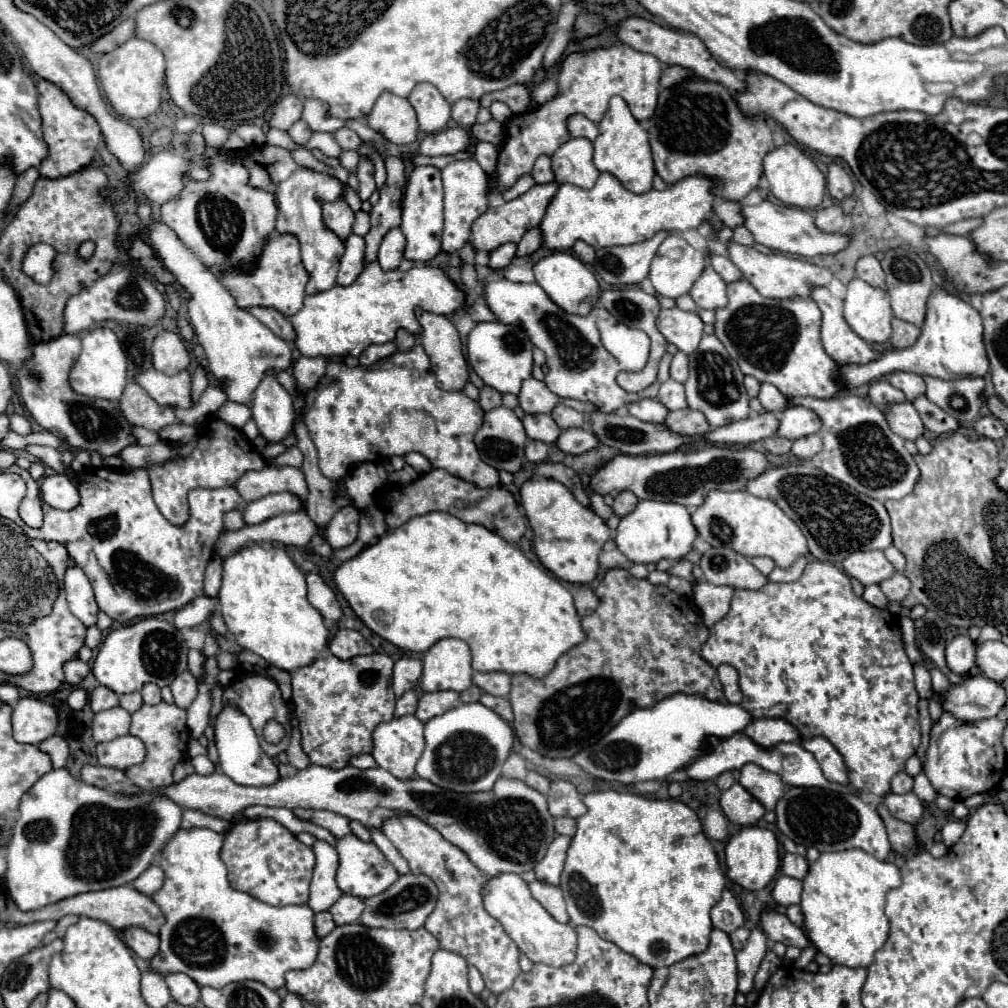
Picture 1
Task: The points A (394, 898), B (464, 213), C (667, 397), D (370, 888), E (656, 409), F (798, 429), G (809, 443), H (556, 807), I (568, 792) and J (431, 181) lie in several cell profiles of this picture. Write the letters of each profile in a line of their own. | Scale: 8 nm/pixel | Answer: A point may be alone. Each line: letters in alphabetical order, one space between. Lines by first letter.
A
B
C
D
E
F
G
H I
J

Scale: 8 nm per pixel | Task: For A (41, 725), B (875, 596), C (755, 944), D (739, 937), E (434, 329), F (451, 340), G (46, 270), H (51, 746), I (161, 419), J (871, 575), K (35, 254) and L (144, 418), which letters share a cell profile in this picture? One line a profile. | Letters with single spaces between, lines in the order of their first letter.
A
B
C
D
E F
G K
H
I L
J

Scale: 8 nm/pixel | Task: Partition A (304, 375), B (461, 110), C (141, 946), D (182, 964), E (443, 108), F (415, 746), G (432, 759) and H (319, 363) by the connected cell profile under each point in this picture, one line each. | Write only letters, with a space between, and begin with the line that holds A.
A H
B
C
D
E
F
G

